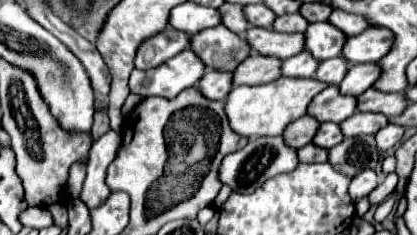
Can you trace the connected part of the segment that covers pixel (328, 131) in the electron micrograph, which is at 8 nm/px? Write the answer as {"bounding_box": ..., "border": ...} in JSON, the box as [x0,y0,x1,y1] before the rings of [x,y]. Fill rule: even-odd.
{"bounding_box":[313,122,343,148],"border":[[[325,122],[325,124],[321,124],[319,126],[319,132],[315,134],[315,138],[313,138],[313,142],[317,144],[317,146],[323,146],[323,148],[333,148],[335,144],[339,144],[343,140],[343,132],[339,130],[339,124],[335,124],[335,122]]]}

